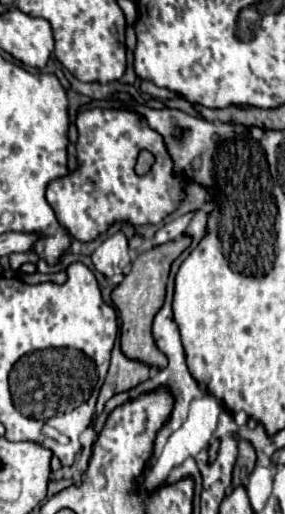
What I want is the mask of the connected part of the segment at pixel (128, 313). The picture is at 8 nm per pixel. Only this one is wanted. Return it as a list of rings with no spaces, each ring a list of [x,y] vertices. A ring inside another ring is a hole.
[[[183,237],[181,241],[169,241],[165,245],[159,245],[141,253],[131,263],[131,271],[125,275],[125,279],[113,289],[111,299],[121,313],[121,351],[127,359],[135,359],[157,369],[163,369],[167,365],[167,357],[157,349],[153,341],[151,323],[165,301],[165,285],[167,285],[169,267],[189,245],[191,245],[191,239]]]

